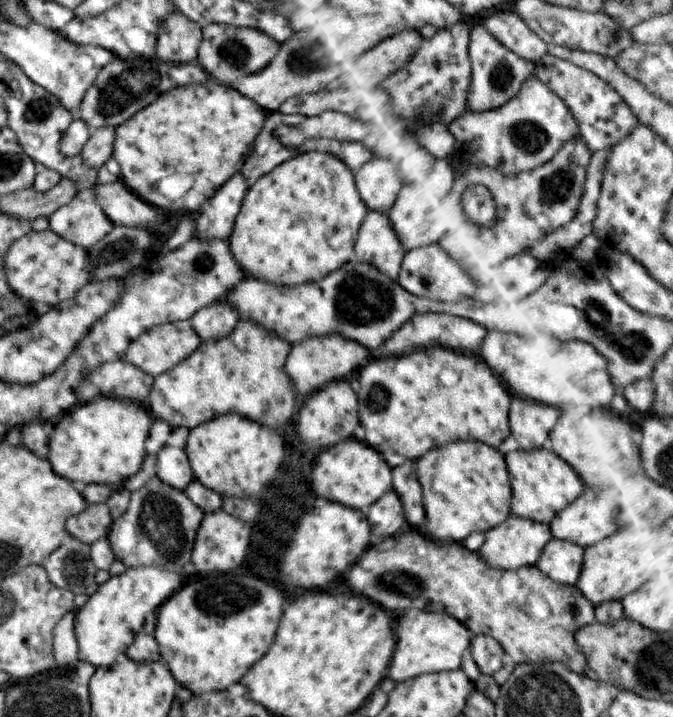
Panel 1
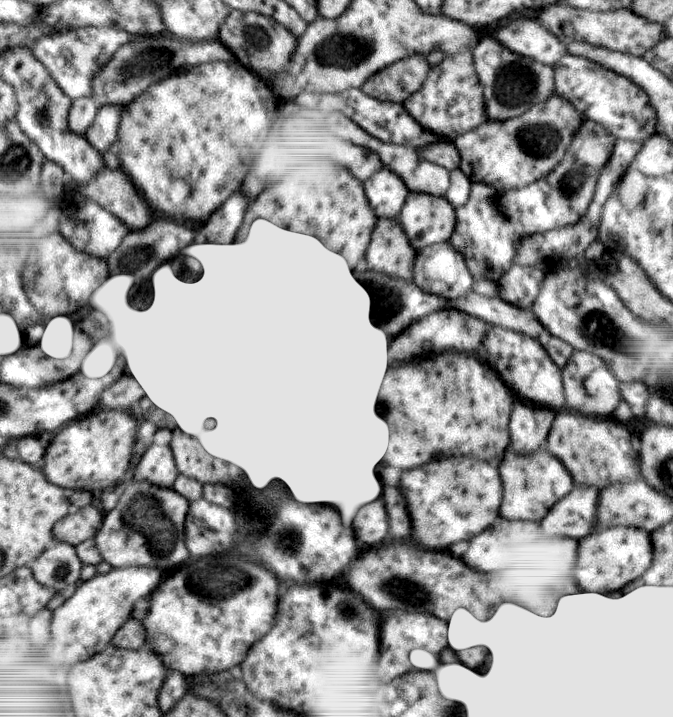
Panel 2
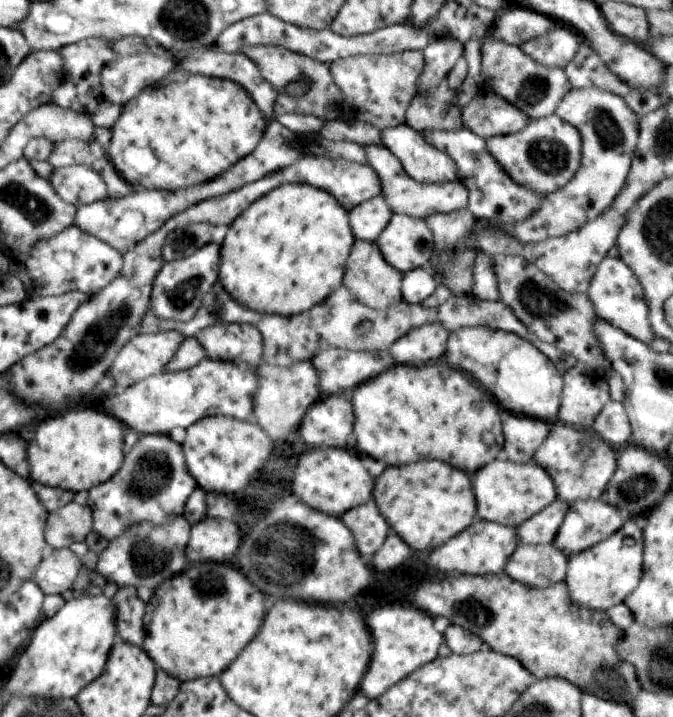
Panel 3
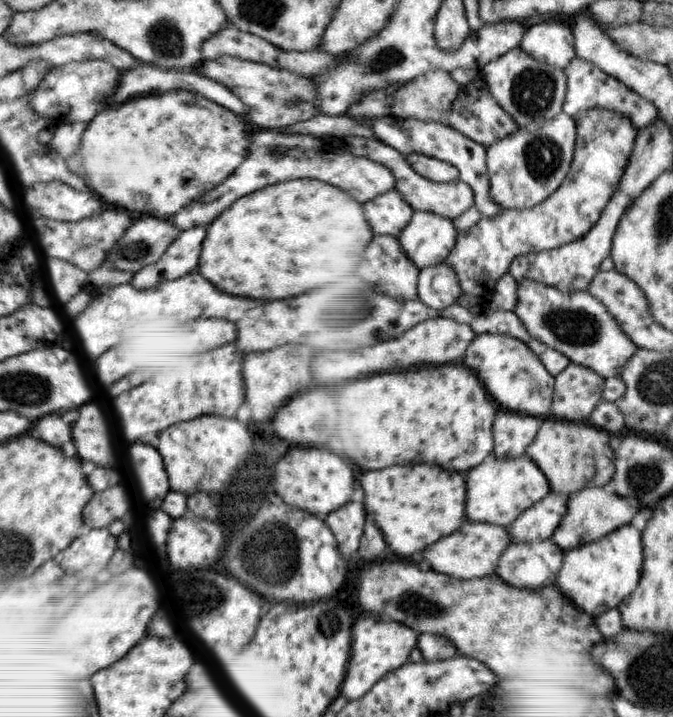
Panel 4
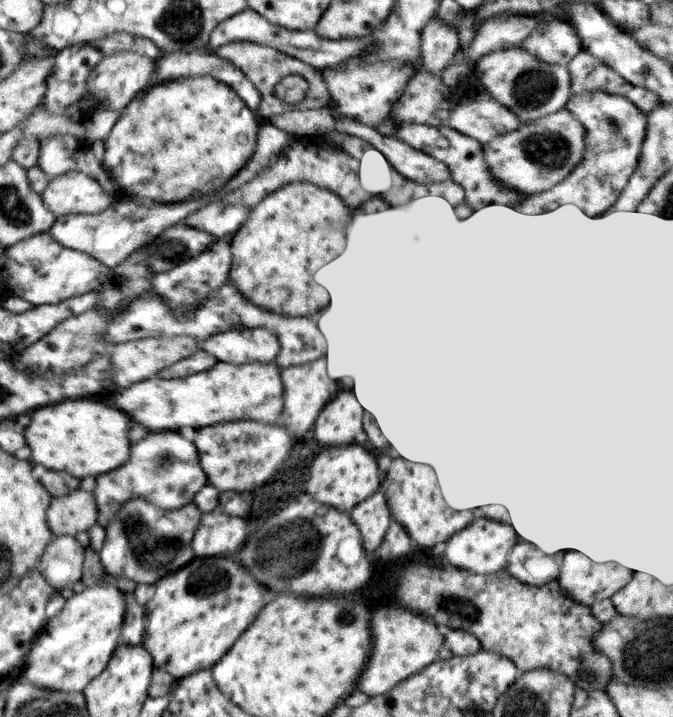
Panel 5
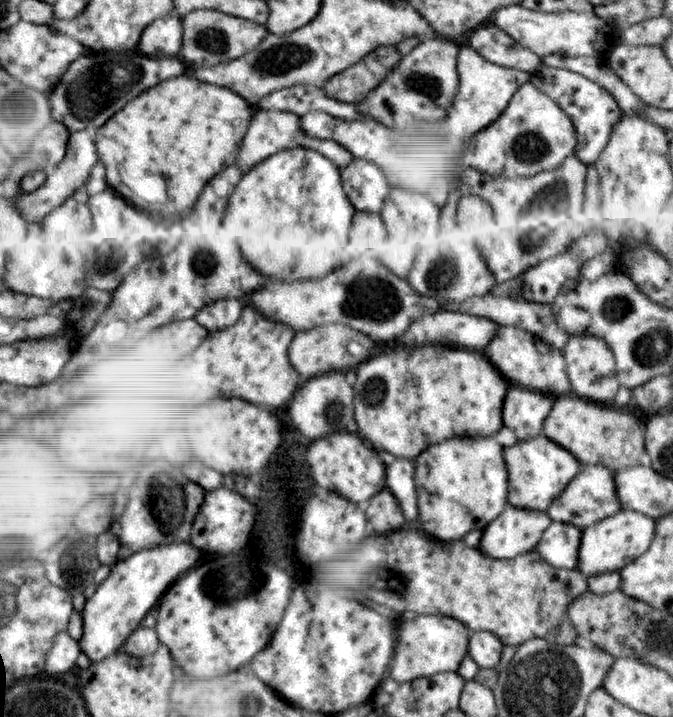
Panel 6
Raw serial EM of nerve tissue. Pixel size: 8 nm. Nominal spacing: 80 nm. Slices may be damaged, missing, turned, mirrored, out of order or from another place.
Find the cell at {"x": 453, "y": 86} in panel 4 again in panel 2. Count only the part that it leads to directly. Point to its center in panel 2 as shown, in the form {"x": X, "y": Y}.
{"x": 398, "y": 83}

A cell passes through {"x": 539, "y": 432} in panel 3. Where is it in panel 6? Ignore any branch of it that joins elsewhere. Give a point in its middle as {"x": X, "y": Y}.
{"x": 525, "y": 411}

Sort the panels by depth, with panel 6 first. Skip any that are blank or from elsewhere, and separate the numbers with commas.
6, 1, 2, 4, 5, 3

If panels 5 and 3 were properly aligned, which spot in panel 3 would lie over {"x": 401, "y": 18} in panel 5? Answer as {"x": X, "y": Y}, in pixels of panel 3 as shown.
{"x": 409, "y": 12}

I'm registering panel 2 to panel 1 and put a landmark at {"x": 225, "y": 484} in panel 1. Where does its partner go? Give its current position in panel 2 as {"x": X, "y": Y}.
{"x": 207, "y": 469}

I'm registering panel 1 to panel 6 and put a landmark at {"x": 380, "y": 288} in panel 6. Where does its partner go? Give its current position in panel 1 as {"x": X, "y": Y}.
{"x": 371, "y": 287}

